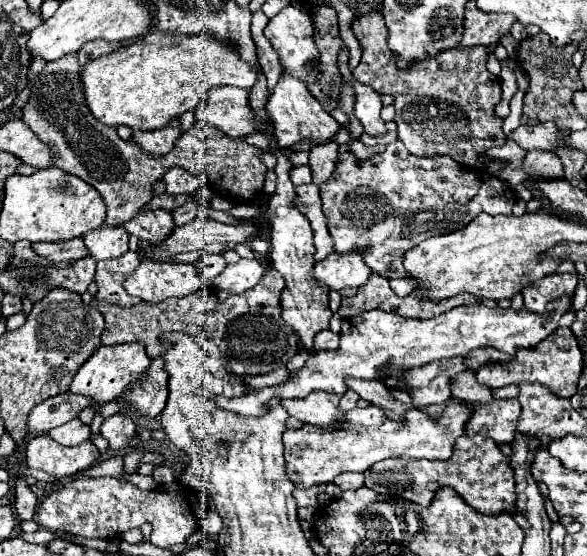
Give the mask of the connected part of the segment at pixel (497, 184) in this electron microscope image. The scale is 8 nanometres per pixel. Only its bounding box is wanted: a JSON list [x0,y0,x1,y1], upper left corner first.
[320,143,516,279]

